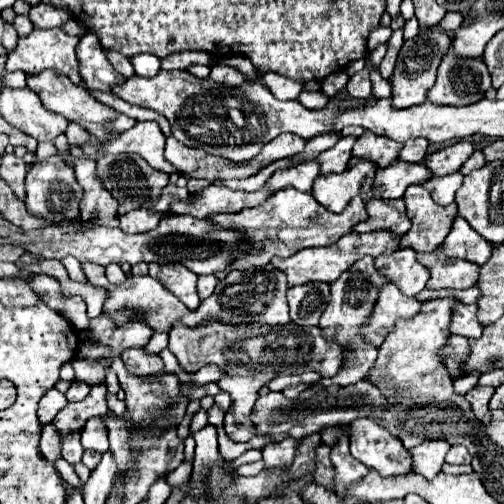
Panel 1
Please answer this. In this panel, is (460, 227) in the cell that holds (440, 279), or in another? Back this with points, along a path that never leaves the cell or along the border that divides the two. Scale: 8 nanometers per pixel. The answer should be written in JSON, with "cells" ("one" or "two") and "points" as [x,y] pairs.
{"cells":"two","points":[[440,249],[443,249],[444,255],[450,257],[457,257],[463,260],[468,260],[472,263],[478,264],[480,267]]}

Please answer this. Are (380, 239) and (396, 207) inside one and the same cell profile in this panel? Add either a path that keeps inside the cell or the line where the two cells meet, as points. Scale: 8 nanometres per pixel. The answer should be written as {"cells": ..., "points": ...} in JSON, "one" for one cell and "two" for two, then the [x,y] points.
{"cells":"two","points":[[354,231],[358,233],[365,233],[374,232],[375,230],[387,229],[388,231],[397,233],[398,235],[402,235]]}

